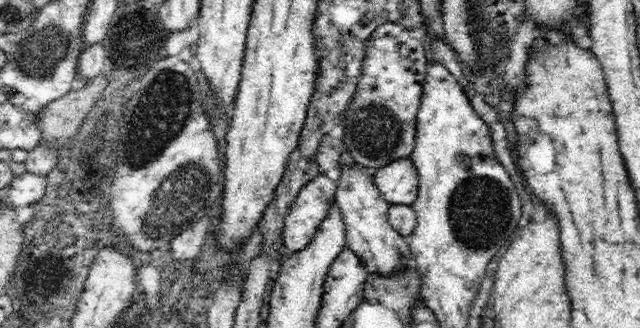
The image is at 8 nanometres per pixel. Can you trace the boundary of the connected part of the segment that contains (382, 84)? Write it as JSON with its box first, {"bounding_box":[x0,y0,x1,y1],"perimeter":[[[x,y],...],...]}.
{"bounding_box":[340,22,428,169],"perimeter":[[[386,22],[376,27],[373,33],[370,34],[370,37],[366,40],[365,45],[366,57],[364,57],[364,61],[362,61],[362,75],[360,75],[360,79],[358,79],[358,87],[356,91],[353,93],[353,98],[350,99],[347,105],[347,109],[342,114],[340,127],[342,127],[343,131],[340,134],[340,136],[343,140],[344,147],[350,151],[356,164],[359,163],[364,167],[374,167],[377,169],[384,167],[388,165],[390,162],[396,161],[397,159],[410,157],[412,150],[414,149],[417,113],[421,102],[421,93],[424,81],[426,80],[428,59],[426,58],[424,45],[422,45],[422,43],[420,43],[418,39],[414,39],[414,37],[410,35],[410,30],[406,29],[404,26],[400,24],[392,22]]]}

